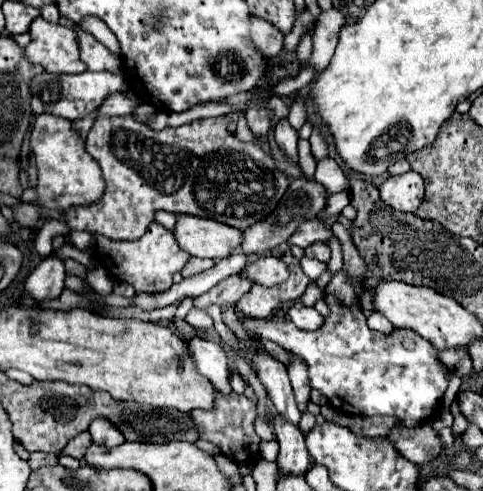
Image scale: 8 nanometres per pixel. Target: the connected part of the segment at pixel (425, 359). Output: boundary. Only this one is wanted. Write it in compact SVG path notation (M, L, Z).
M332 224L332 230L342 244L344 266L340 272L332 276L332 280L324 288L324 302L328 304L330 314L326 316L320 330L304 332L298 330L294 324L288 324L288 320L254 320L254 318L244 318L244 326L246 330L258 334L260 338L272 340L282 348L298 354L302 360L306 360L312 388L320 390L320 394L324 394L330 400L330 404L336 406L338 410L352 412L352 414L356 412L360 416L396 416L399 420L397 426L408 426L408 428L418 426L438 412L436 406L440 404L448 388L448 368L438 360L438 350L430 346L426 338L414 334L414 330L394 328L388 336L384 336L382 332L370 330L366 326L366 316L362 314L358 292L354 286L363 282L366 260L358 254L358 250L354 250L354 242L350 242L350 234L346 234L342 224Z

